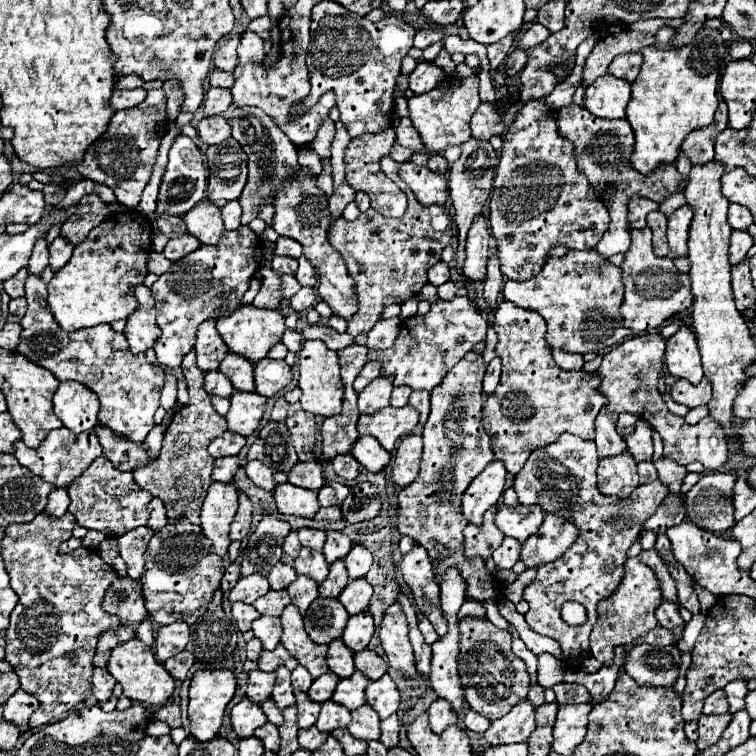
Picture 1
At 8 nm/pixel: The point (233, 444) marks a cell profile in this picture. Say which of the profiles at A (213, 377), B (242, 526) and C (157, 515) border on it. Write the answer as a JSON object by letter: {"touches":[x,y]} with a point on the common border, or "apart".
{"A":"apart","B":"apart","C":"apart"}

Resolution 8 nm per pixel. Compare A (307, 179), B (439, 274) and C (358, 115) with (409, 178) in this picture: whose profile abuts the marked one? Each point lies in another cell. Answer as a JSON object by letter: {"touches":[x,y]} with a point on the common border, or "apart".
{"A":"apart","B":"apart","C":"apart"}

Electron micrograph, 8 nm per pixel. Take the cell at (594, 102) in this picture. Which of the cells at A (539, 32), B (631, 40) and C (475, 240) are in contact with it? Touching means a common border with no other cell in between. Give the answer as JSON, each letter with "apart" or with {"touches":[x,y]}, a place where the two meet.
{"A":"apart","B":{"touches":[596,79]},"C":"apart"}

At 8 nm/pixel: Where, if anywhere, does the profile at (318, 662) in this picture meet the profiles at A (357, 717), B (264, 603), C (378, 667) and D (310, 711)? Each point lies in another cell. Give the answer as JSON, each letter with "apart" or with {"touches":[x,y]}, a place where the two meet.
{"A":"apart","B":{"touches":[284,608]},"C":"apart","D":"apart"}

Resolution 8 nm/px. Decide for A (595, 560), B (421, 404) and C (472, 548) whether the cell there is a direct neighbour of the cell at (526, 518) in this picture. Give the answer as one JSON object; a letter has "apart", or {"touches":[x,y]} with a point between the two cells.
{"A":{"touches":[532,504]},"B":"apart","C":{"touches":[496,524]}}

